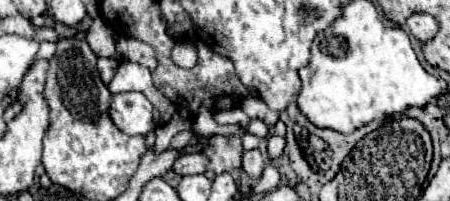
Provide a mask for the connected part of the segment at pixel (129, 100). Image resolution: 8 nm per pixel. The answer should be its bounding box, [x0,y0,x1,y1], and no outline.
[109,93,155,135]

